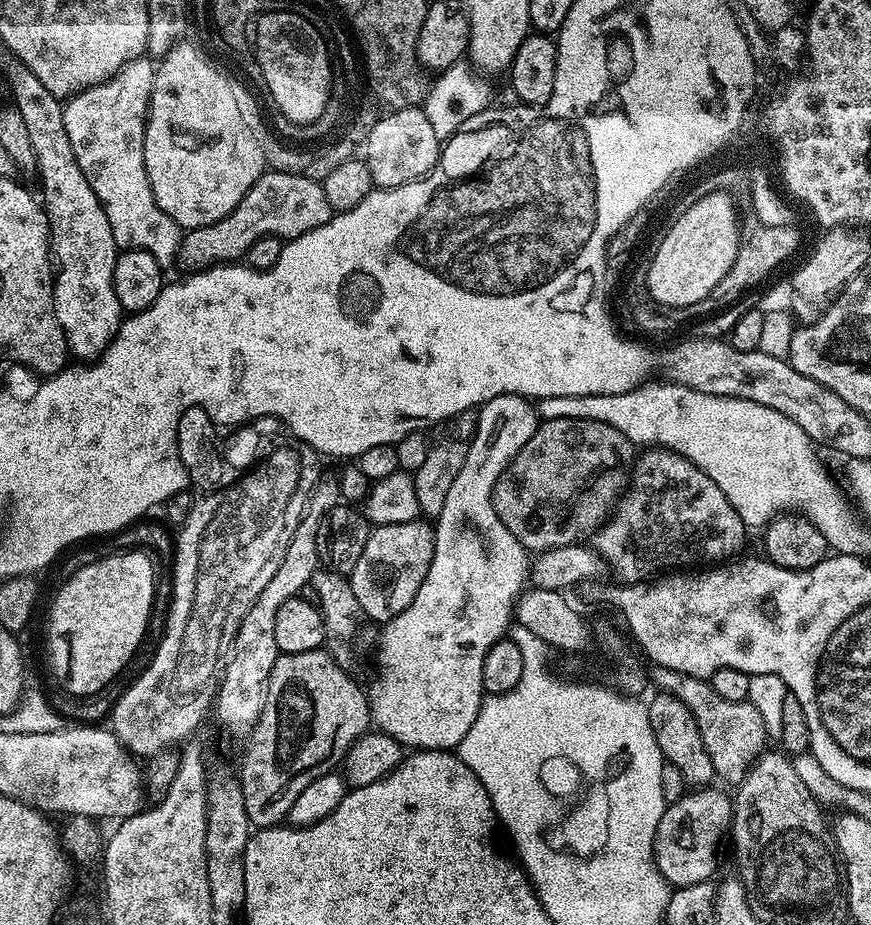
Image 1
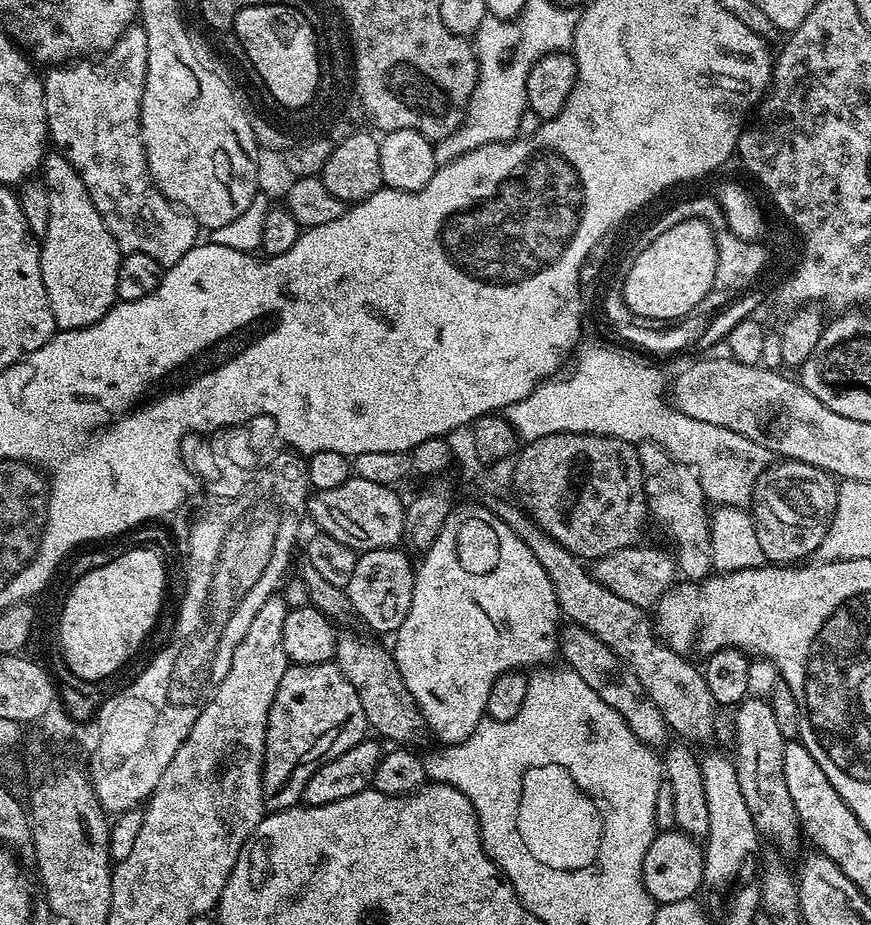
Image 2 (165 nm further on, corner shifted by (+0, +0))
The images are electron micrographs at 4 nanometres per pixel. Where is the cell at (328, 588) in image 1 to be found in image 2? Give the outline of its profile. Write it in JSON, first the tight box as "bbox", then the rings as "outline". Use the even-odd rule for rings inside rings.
{"bbox":[334,631,430,746],"outline":[[[341,631],[336,637],[336,655],[334,663],[340,673],[354,686],[358,694],[358,702],[362,702],[362,710],[368,719],[368,727],[377,737],[385,736],[396,746],[416,746],[430,733],[424,722],[424,715],[414,702],[410,690],[406,690],[406,682],[402,682],[402,674],[396,665],[395,655],[388,652],[380,644],[372,640],[359,640],[352,632]]]}

